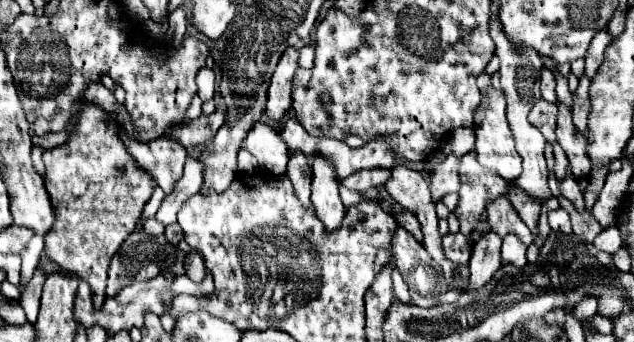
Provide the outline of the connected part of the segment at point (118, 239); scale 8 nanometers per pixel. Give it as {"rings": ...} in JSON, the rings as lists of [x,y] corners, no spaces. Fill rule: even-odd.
{"rings":[[[102,121],[90,133],[72,135],[70,141],[62,147],[44,151],[44,165],[46,165],[44,187],[50,195],[50,203],[52,203],[54,217],[56,217],[52,229],[44,237],[44,241],[46,241],[44,255],[50,261],[54,261],[58,267],[62,267],[62,271],[84,279],[92,289],[94,307],[100,309],[106,299],[104,289],[106,289],[110,259],[118,251],[118,247],[126,241],[126,237],[136,229],[142,209],[144,209],[146,201],[152,197],[154,183],[152,183],[150,175],[136,165],[132,155],[122,145],[116,125],[108,125],[106,121]],[[118,165],[126,165],[126,173],[118,173],[118,169],[116,169]]]}

